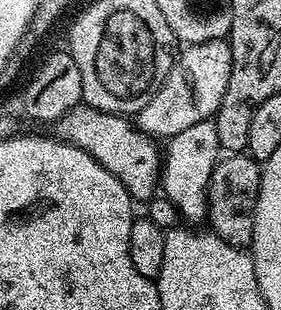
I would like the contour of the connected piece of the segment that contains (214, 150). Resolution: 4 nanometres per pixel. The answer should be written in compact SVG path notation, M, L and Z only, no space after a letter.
M212 120L191 124L191 128L183 128L183 132L168 139L163 150L159 186L164 197L169 198L171 204L175 204L175 208L186 223L197 224L193 222L206 221L209 212L209 181L222 154L219 132L215 130Z

